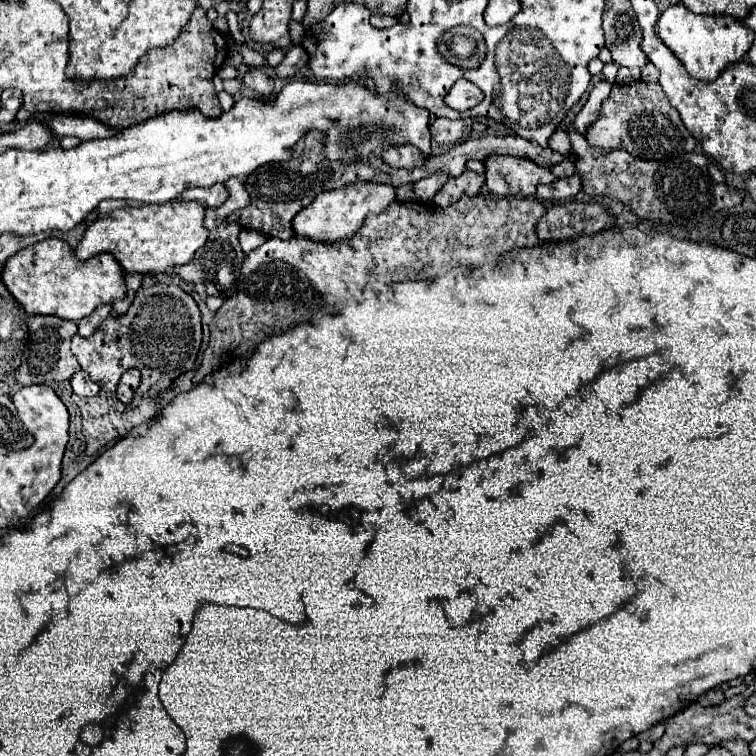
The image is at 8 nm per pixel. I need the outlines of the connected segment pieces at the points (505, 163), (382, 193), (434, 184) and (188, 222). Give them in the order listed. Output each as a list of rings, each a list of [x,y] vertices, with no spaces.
[[[491,155],[485,159],[485,177],[491,193],[501,197],[533,197],[539,183],[555,183],[557,177],[529,159]]]
[[[355,183],[341,189],[323,191],[309,207],[305,207],[293,217],[293,233],[297,237],[307,237],[315,243],[345,243],[345,239],[351,239],[351,235],[355,235],[357,229],[363,225],[367,213],[381,213],[393,199],[395,189],[391,185],[379,183]]]
[[[441,173],[441,175],[431,175],[431,177],[427,177],[427,179],[421,179],[421,181],[417,181],[417,183],[413,185],[413,193],[415,193],[417,199],[421,199],[421,201],[431,201],[431,199],[435,197],[435,193],[447,183],[447,179],[449,179],[449,175],[445,175],[445,173]]]
[[[171,201],[159,205],[121,207],[111,215],[97,219],[83,235],[75,253],[81,259],[97,253],[113,253],[127,273],[163,273],[169,267],[189,263],[199,247],[205,245],[209,231],[203,225],[205,203],[201,201]]]

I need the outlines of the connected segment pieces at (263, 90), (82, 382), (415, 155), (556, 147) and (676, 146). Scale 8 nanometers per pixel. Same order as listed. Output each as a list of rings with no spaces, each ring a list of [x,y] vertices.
[[[249,69],[243,79],[241,79],[249,89],[253,89],[259,97],[263,99],[273,99],[275,93],[273,89],[269,89],[269,81],[273,81],[269,75],[265,75],[261,69]]]
[[[77,371],[71,377],[71,387],[81,397],[93,397],[93,395],[99,393],[99,385],[95,381],[91,381],[91,377],[87,375],[87,371]]]
[[[401,145],[383,151],[383,161],[393,169],[415,169],[423,167],[427,157],[413,145]]]
[[[555,131],[553,135],[551,135],[551,139],[549,139],[549,147],[553,149],[553,151],[557,151],[559,155],[569,155],[571,153],[571,141],[569,141],[569,135],[567,135],[567,131]]]
[[[633,81],[629,85],[613,85],[611,95],[603,101],[599,119],[589,127],[587,141],[603,151],[625,149],[639,159],[665,159],[679,153],[691,153],[695,139],[689,135],[675,107],[669,105],[659,83]]]

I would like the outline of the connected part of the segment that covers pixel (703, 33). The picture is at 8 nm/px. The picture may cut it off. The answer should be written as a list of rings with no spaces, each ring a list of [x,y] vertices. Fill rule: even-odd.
[[[681,3],[665,9],[657,21],[657,35],[675,53],[675,57],[685,65],[685,69],[699,81],[715,81],[729,65],[741,61],[751,43],[753,31],[735,23],[735,19],[711,19],[707,15],[695,15],[687,11]]]

